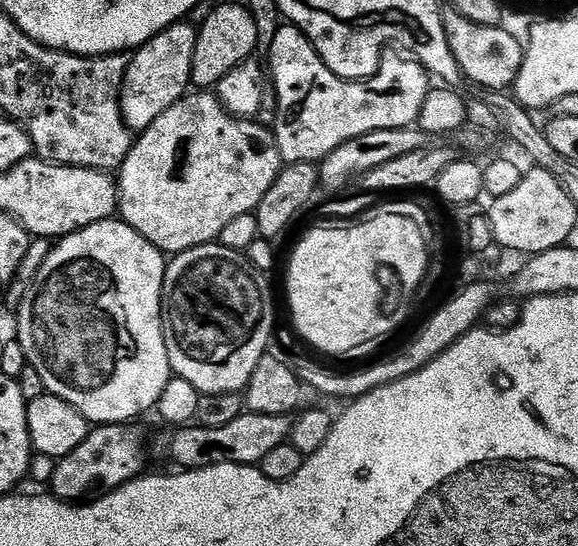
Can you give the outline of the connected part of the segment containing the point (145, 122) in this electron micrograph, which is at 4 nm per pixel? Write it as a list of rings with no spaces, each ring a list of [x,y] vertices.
[[[188,24],[171,25],[135,50],[134,58],[128,66],[128,78],[120,103],[124,111],[124,121],[127,122],[129,129],[148,129],[150,123],[154,123],[154,119],[162,115],[162,111],[170,111],[170,107],[174,107],[174,103],[178,103],[189,92],[198,29],[195,24]]]

